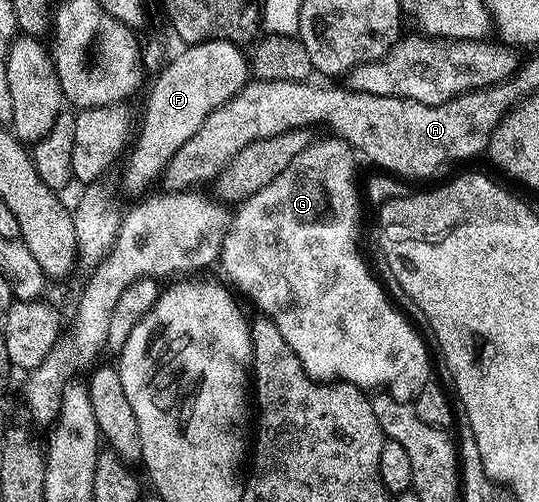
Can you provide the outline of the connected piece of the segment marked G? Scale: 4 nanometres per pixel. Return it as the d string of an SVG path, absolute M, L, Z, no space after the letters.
M327 139L309 142L265 188L237 207L240 209L231 217L218 264L228 275L227 283L244 295L261 317L272 320L310 379L386 390L396 400L411 402L422 386L430 383L430 350L408 325L407 316L389 300L383 283L372 277L360 253L362 192L358 184L356 188L357 153L342 139Z

